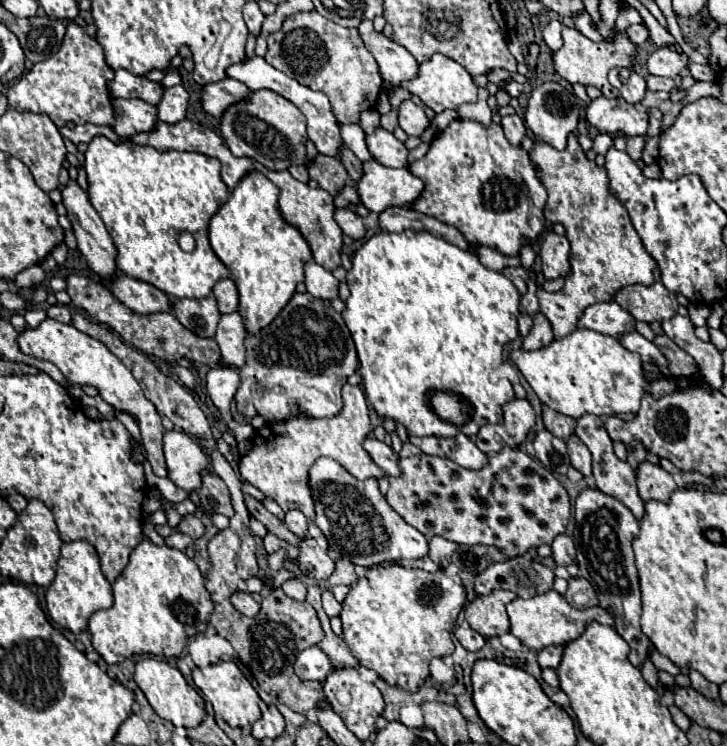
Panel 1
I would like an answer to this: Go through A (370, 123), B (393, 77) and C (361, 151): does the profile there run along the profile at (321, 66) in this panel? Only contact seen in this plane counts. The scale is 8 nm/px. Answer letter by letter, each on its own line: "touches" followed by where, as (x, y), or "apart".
A: touches (362, 113)
B: touches (371, 53)
C: touches (350, 123)

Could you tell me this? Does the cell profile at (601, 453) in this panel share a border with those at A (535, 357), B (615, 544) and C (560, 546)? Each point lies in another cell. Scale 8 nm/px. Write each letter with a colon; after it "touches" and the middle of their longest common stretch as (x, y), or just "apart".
A: touches (591, 414)
B: touches (617, 500)
C: apart

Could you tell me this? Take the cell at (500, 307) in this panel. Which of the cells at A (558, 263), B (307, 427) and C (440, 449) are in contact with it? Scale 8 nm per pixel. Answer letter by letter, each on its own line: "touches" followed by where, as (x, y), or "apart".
A: apart
B: touches (366, 399)
C: touches (443, 437)

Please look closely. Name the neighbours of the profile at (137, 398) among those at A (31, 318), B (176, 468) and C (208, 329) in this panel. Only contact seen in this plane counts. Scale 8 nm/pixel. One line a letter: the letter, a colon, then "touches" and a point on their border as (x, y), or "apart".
A: touches (37, 325)
B: touches (163, 454)
C: apart

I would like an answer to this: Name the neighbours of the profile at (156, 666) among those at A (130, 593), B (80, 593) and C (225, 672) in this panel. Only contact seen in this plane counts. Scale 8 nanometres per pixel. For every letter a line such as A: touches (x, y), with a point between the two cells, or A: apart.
A: touches (157, 656)
B: apart
C: touches (199, 692)

